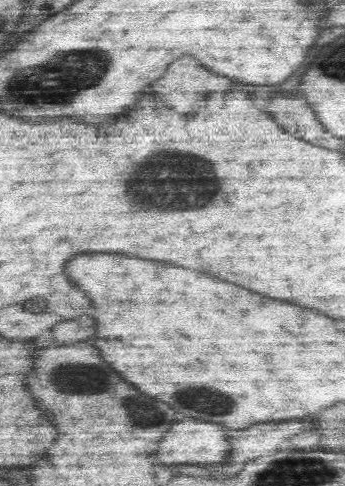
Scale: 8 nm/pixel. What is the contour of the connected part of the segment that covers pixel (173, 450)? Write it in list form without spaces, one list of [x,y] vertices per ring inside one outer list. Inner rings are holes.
[[[175,420],[159,440],[155,458],[163,464],[201,462],[213,464],[223,460],[227,442],[223,430],[199,420]]]

